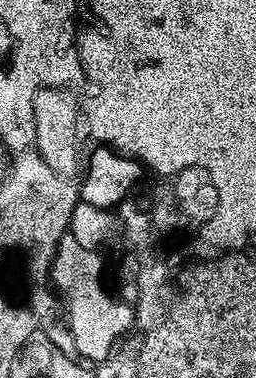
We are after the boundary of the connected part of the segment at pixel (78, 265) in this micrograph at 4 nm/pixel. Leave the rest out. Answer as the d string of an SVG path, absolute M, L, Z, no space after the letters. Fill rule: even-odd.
M75 227L71 231L65 231L57 242L54 242L49 267L49 275L53 281L53 287L57 293L57 315L55 315L56 326L60 326L62 332L69 340L69 347L75 357L111 357L118 348L117 340L124 333L133 333L137 323L137 310L140 308L140 296L133 288L132 270L142 258L132 251L120 254L99 255L99 251L91 251L77 239Z

